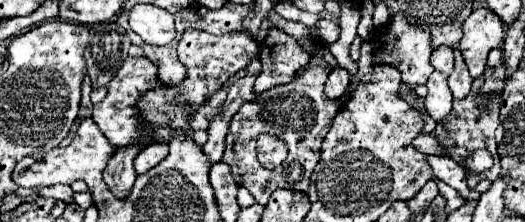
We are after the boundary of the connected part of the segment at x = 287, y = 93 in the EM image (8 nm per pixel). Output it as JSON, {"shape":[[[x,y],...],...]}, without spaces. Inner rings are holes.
{"shape":[[[328,66],[300,68],[294,74],[292,82],[262,92],[258,100],[244,102],[234,114],[228,126],[226,150],[222,160],[226,160],[226,164],[230,166],[236,184],[246,186],[258,204],[264,206],[276,188],[306,192],[310,184],[310,174],[320,160],[320,144],[326,138],[326,132],[330,130],[332,120],[338,112],[338,102],[326,100],[322,92],[328,74]],[[260,134],[276,134],[288,144],[288,158],[274,170],[262,168],[256,158],[256,140]]]}

